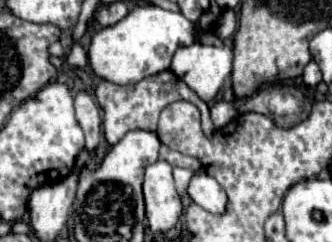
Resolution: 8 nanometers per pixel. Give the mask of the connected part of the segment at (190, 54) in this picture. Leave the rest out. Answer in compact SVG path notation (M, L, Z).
M202 32L200 40L196 40L192 46L176 50L170 70L182 78L204 102L210 104L218 96L226 76L232 72L232 50L214 32Z

